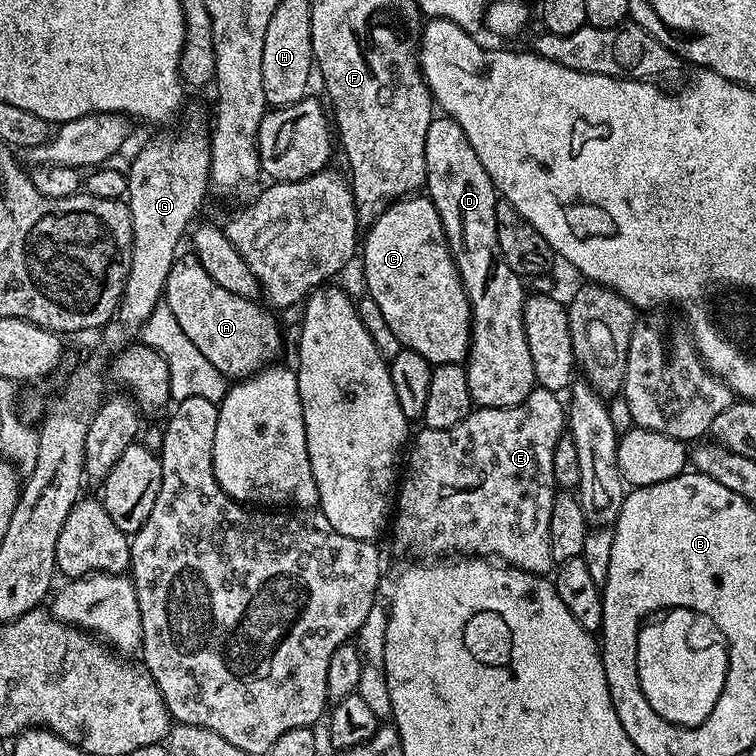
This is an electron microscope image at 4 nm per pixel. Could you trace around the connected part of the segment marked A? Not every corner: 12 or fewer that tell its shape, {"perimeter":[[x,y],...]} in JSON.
{"perimeter":[[177,255],[163,303],[206,362],[239,382],[269,367],[281,325]]}

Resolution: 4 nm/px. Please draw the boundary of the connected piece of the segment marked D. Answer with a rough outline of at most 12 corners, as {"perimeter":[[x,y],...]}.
{"perimeter":[[462,128],[426,130],[426,195],[472,309],[472,403],[537,383],[525,281],[496,250],[496,187]]}

